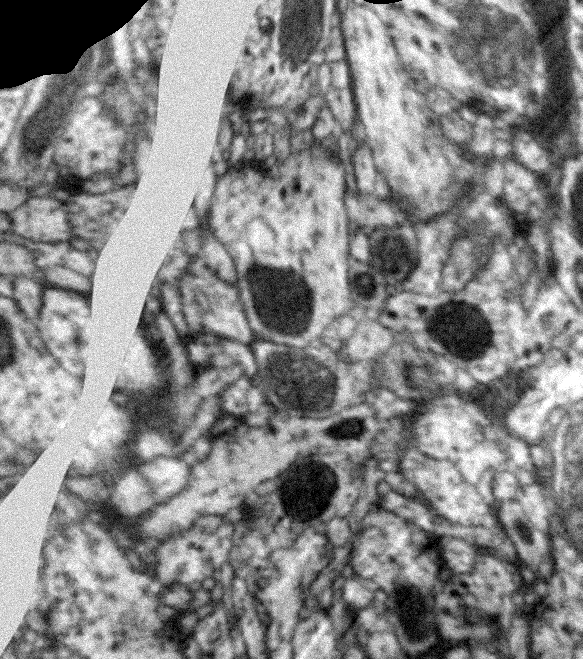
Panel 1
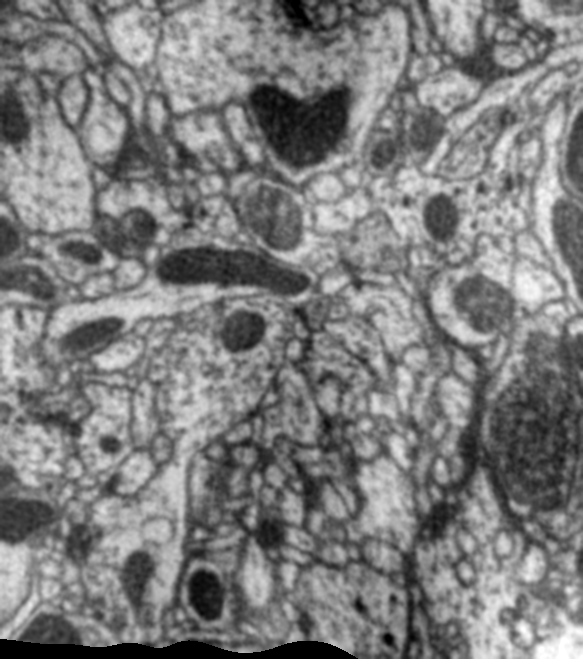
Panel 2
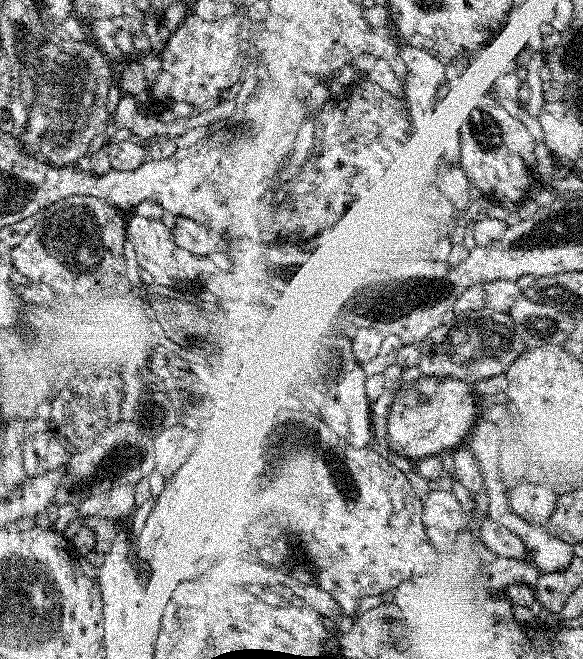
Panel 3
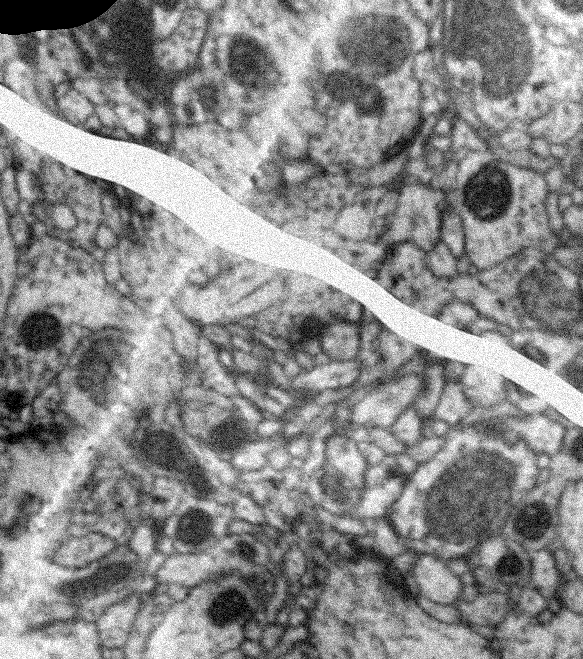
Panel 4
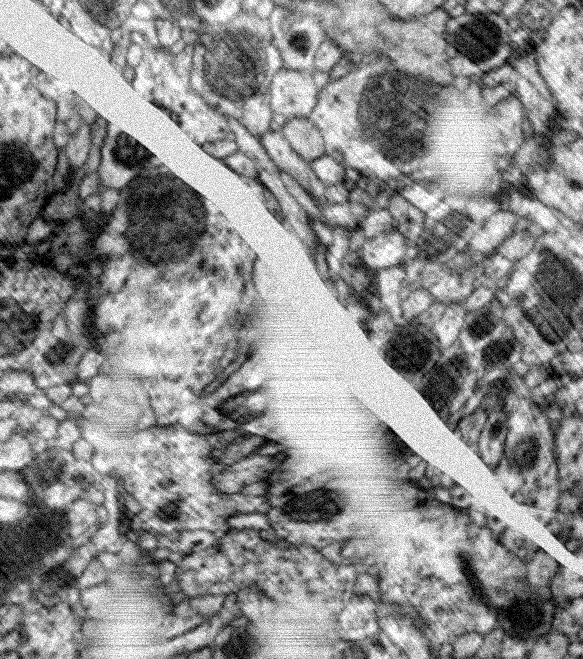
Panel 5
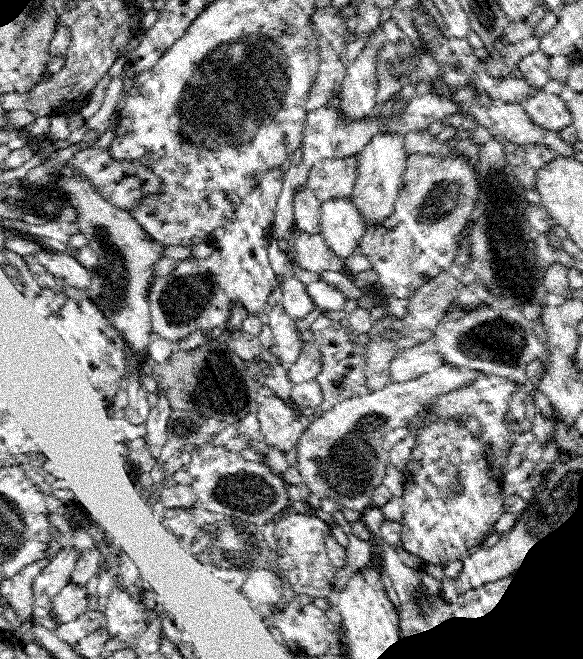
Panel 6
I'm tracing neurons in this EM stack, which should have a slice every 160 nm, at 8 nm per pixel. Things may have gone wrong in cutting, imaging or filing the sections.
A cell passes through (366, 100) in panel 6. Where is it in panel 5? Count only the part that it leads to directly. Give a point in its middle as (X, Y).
(278, 148)

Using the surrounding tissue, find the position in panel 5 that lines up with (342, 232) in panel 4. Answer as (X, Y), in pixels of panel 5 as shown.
(172, 301)

